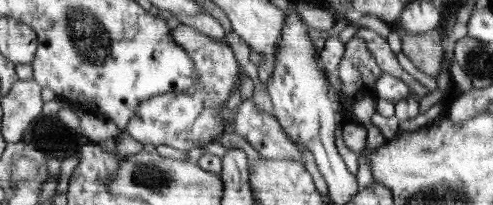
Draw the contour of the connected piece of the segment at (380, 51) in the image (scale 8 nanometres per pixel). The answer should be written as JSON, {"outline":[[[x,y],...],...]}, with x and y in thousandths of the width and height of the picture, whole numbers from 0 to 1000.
{"outline":[[[744,137],[730,141],[720,176],[740,200],[748,249],[757,263],[759,288],[779,356],[815,385],[817,400],[830,410],[830,424],[846,459],[846,478],[868,463],[868,434],[858,424],[850,395],[828,361],[807,307],[807,288],[803,288],[805,263],[793,254],[785,190],[771,180],[767,161]]]}

